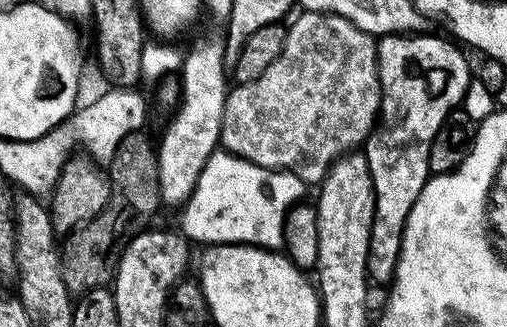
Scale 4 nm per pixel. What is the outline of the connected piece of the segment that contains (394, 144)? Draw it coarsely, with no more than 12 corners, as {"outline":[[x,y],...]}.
{"outline":[[385,35],[368,275],[396,274],[428,154],[474,75],[455,42]]}

